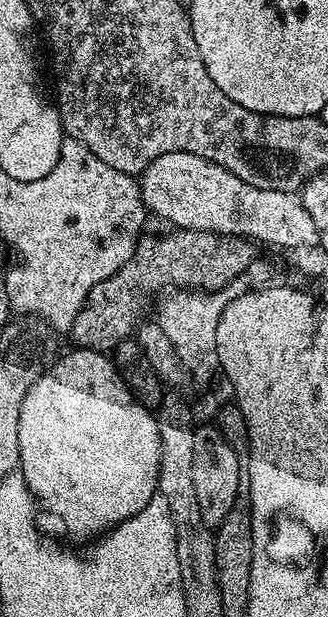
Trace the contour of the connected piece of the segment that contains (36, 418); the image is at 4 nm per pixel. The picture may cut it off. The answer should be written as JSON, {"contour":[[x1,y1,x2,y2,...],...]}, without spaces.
{"contour":[[80,348,70,349,70,354,62,353,54,361,53,365,42,374,41,378,27,392,23,400,23,408,19,412,19,473,25,478,34,499,41,502,65,525,69,534,77,538,89,538,96,540,109,531,114,530,119,523,143,512,147,504,157,494,157,477,159,476,159,428,154,411,142,402,138,402,133,394,123,384,119,372,115,368,112,357,100,350,83,350]]}

